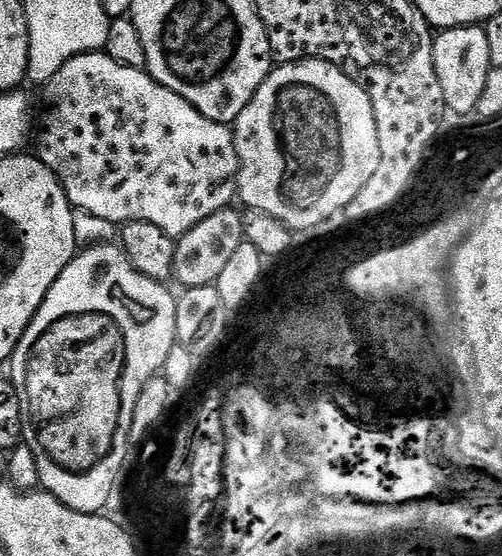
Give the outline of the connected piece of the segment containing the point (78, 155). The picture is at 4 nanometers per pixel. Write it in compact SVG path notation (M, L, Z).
M103 51L83 53L63 65L39 92L34 153L56 176L73 210L109 221L113 227L128 221L154 223L166 235L179 239L207 216L233 204L240 164L232 129L206 119L182 95L162 87L144 69L122 67Z

